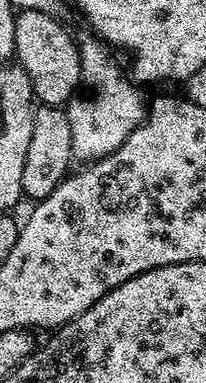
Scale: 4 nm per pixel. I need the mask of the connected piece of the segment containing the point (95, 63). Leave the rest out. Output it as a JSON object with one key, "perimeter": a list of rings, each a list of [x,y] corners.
{"perimeter":[[[88,36],[85,42],[79,43],[79,47],[82,89],[66,109],[70,120],[73,159],[77,163],[87,164],[114,152],[123,144],[126,136],[130,136],[130,132],[142,125],[146,117],[146,102],[144,106],[141,87],[125,71],[125,75],[120,71],[119,64],[108,55],[109,47],[103,41]]]}

